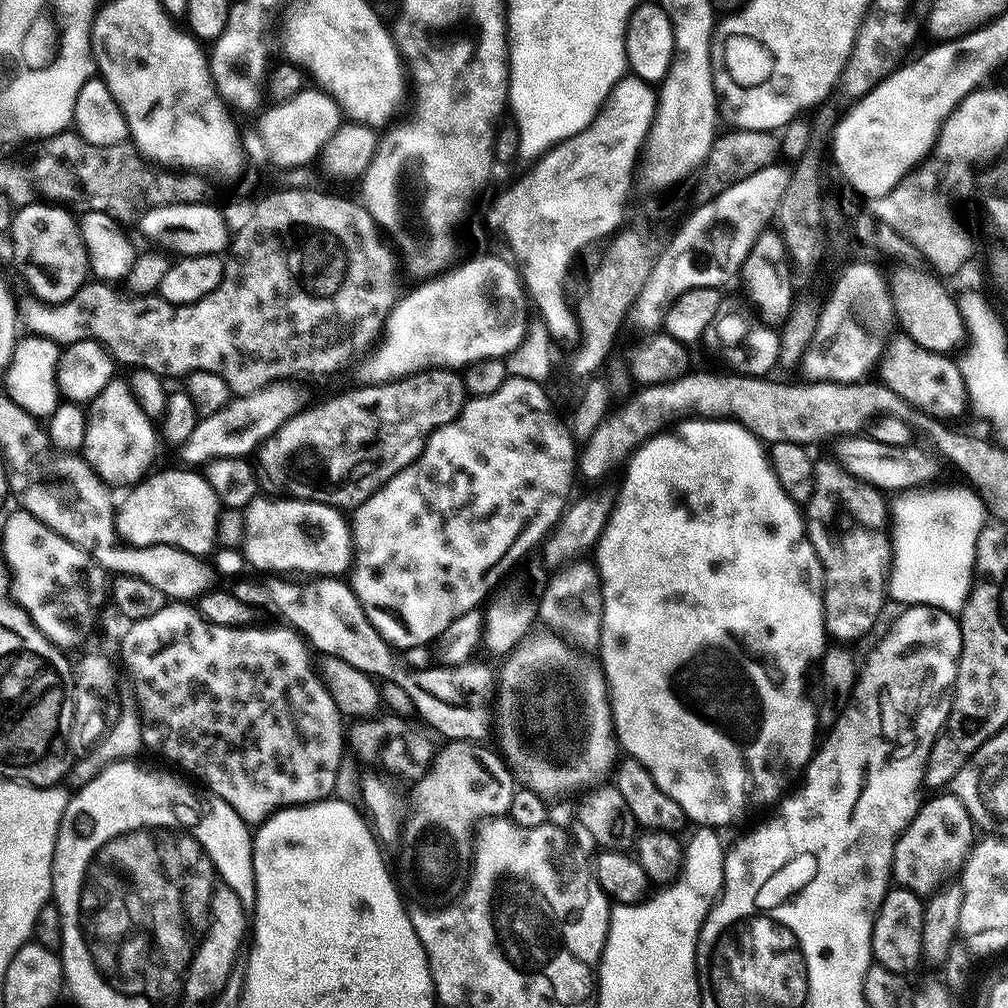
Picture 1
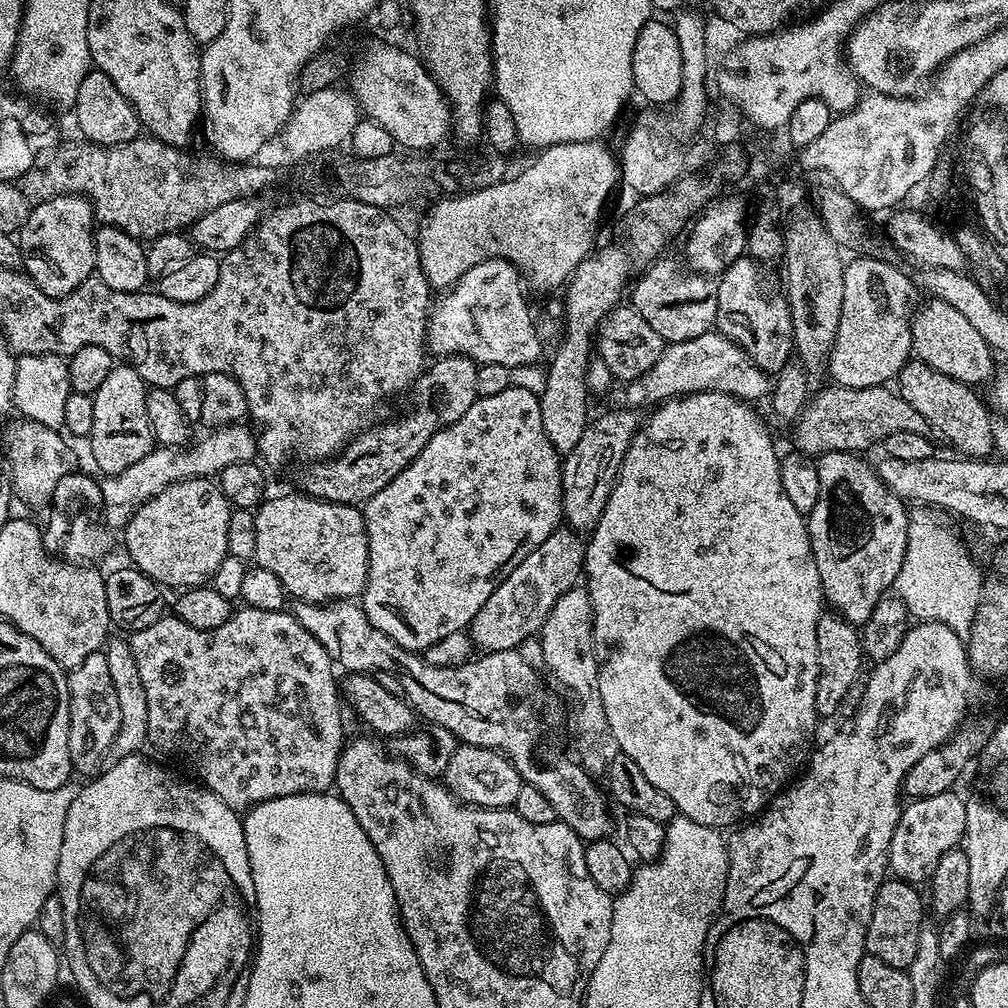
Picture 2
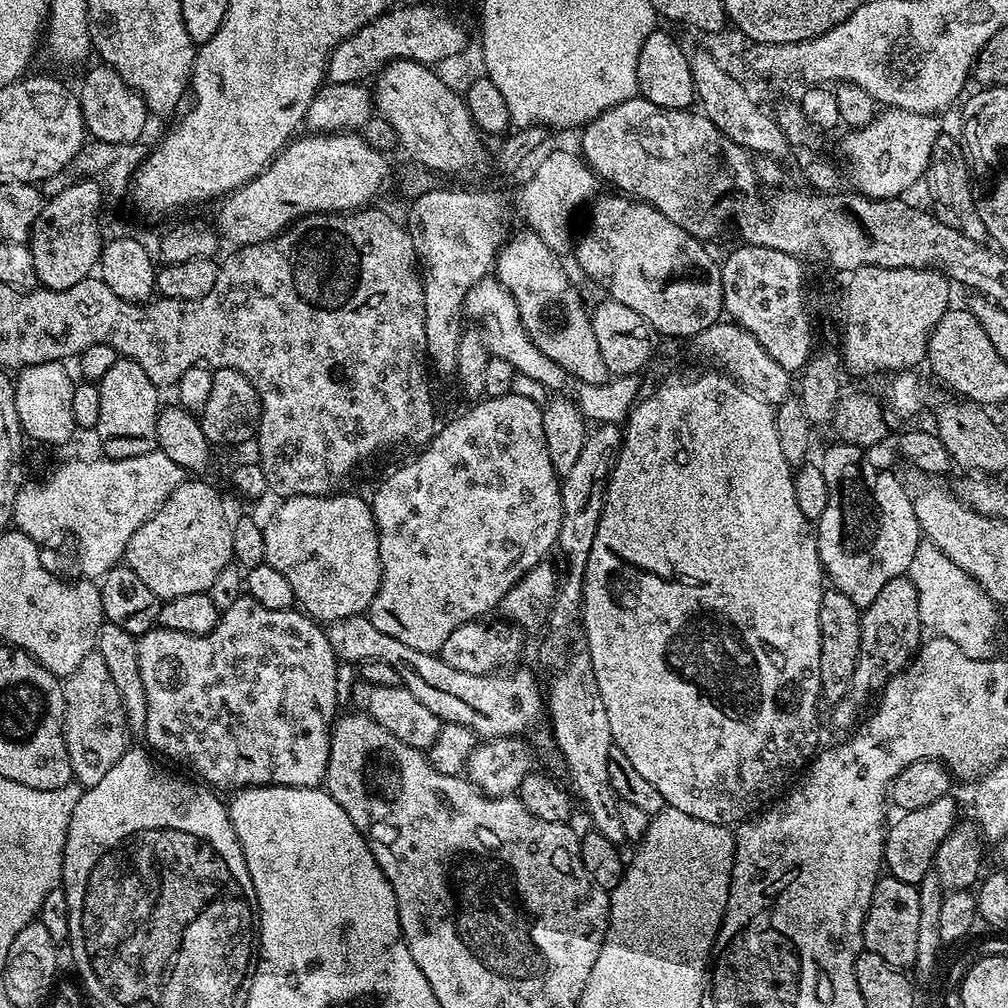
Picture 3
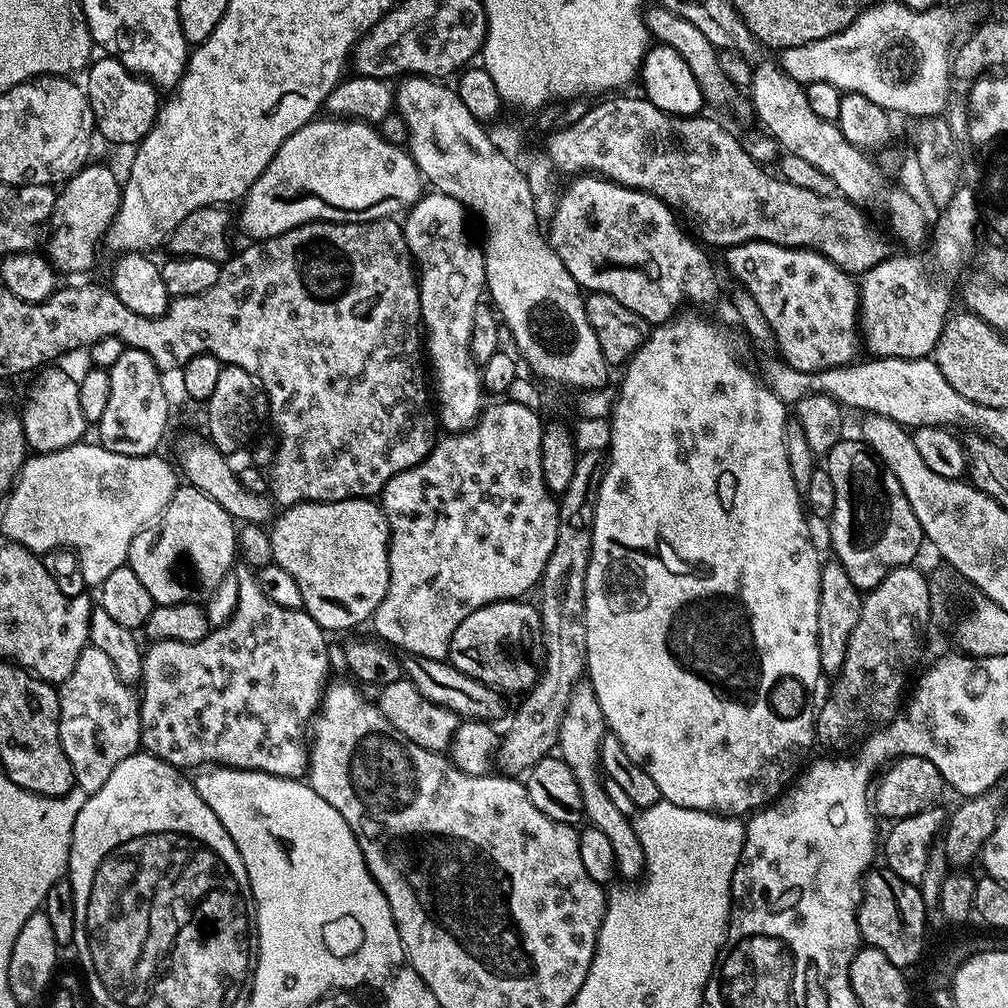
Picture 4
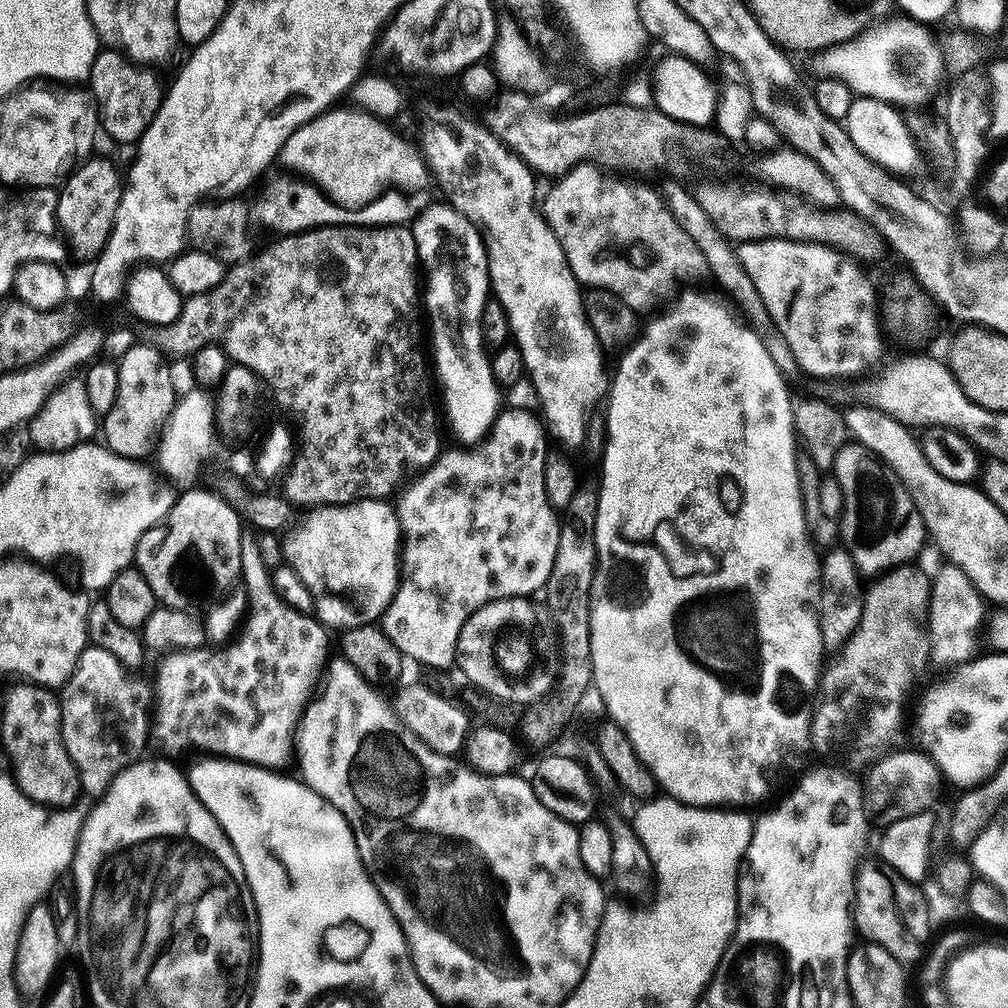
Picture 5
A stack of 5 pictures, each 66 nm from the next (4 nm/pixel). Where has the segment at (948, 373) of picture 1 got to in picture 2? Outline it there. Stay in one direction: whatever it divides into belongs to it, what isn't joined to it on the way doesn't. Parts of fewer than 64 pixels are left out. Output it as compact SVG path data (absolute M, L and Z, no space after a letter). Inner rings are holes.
M913 359L907 363L898 375L898 391L900 397L922 418L926 418L929 429L933 433L941 432L964 458L988 458L993 455L992 444L992 419L987 403L980 401L980 396L975 387L963 384L946 374L938 373L920 359Z

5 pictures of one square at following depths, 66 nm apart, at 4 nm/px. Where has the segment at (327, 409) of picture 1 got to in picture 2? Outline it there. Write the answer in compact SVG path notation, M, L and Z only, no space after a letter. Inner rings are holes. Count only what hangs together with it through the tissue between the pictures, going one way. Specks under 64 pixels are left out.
M459 354L442 356L433 359L433 361L433 364L431 361L426 370L421 372L420 377L412 384L410 389L412 412L398 417L397 420L388 420L385 424L373 423L358 433L337 456L333 456L330 460L318 460L301 467L304 469L300 472L299 491L303 495L314 496L318 500L327 500L330 504L363 506L368 503L370 498L374 498L374 494L378 494L378 490L385 488L422 451L426 442L430 442L430 438L434 438L437 430L444 427L445 424L458 422L458 418L462 418L462 414L466 414L466 410L470 410L470 406L474 406L474 402L478 398L476 395L478 386L474 383L478 379L478 365L468 356Z

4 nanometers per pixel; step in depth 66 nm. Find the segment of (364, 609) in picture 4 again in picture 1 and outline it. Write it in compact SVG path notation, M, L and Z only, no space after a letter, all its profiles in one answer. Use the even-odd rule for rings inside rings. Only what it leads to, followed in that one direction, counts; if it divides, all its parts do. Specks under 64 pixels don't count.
M257 494L242 511L246 534L239 551L244 552L250 567L272 572L268 574L303 574L308 578L340 578L351 569L352 525L341 509L313 500Z

